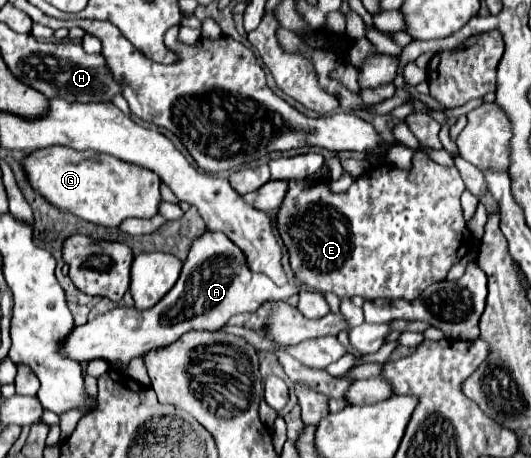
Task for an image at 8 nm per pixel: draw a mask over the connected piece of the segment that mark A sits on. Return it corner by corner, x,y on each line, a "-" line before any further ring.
207,231
193,241
179,281
155,307
145,311
135,307
115,307
97,315
93,321
87,321
87,325
75,327
65,339
61,351
75,361
105,359
113,369
125,371
133,357
141,357
151,349
167,347
191,329
221,329
237,313
253,313
261,303
287,300
298,293
297,286
277,287
265,275
249,271
243,251
235,247
233,241
223,233

